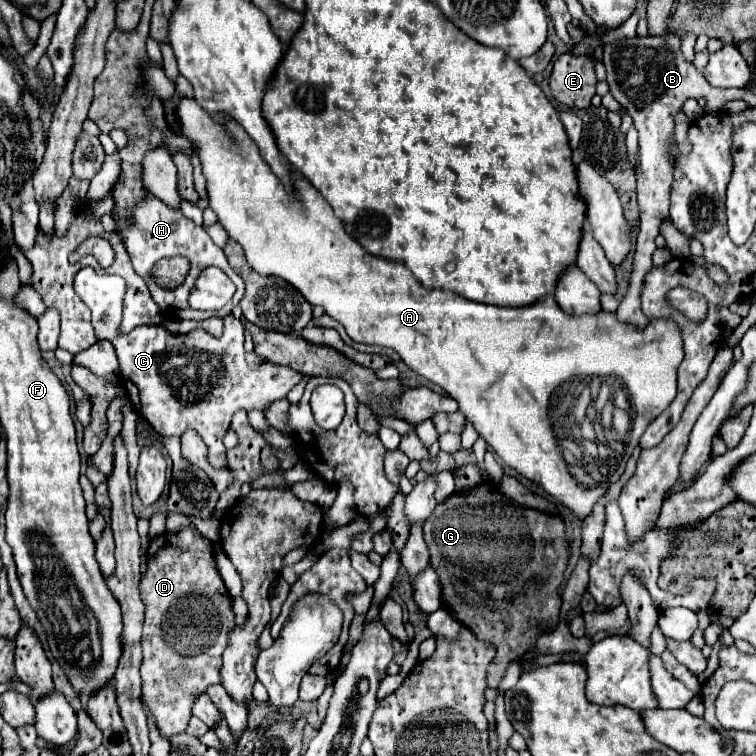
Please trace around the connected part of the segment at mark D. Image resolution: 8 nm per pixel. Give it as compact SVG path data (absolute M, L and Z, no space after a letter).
M191 527L181 531L165 531L151 539L147 549L147 571L141 579L141 599L145 603L143 623L143 703L157 719L157 727L163 737L183 733L191 719L191 707L207 687L221 683L221 655L227 647L227 633L233 627L231 595L217 571L215 549L207 537Z

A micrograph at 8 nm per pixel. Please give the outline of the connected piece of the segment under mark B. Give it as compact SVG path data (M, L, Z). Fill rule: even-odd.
M667 31L659 37L633 37L619 39L603 47L603 65L607 69L607 83L613 97L627 107L633 123L639 131L639 147L641 147L641 173L637 175L637 197L639 197L639 235L637 235L637 251L633 263L633 275L629 283L627 297L621 301L617 309L617 319L621 323L633 325L635 329L643 329L649 319L641 313L639 289L643 287L643 277L653 267L651 257L655 247L655 237L659 235L659 225L665 215L669 215L669 189L673 183L673 163L669 157L669 143L675 131L675 113L683 107L685 99L701 93L701 73L689 63L681 53L681 39Z

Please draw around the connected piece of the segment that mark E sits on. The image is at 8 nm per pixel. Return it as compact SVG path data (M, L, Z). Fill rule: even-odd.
M561 55L553 65L551 93L559 105L571 111L583 111L595 95L595 71L589 55Z

